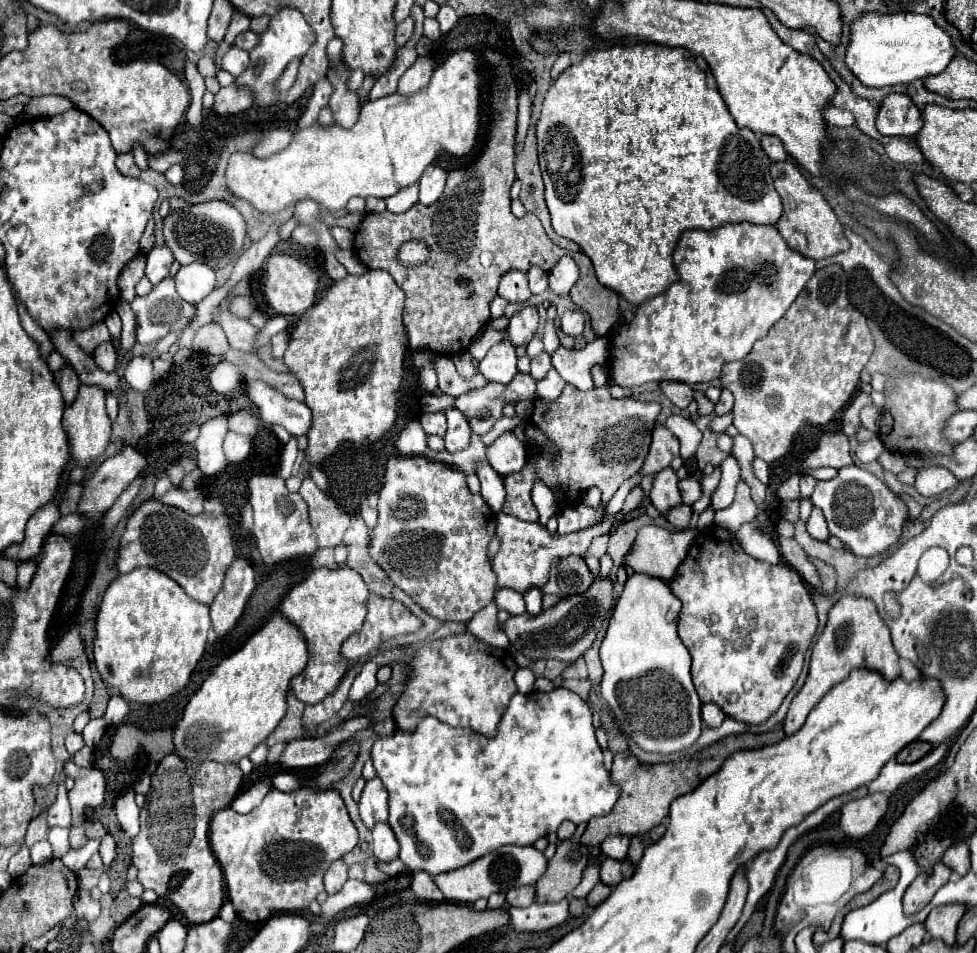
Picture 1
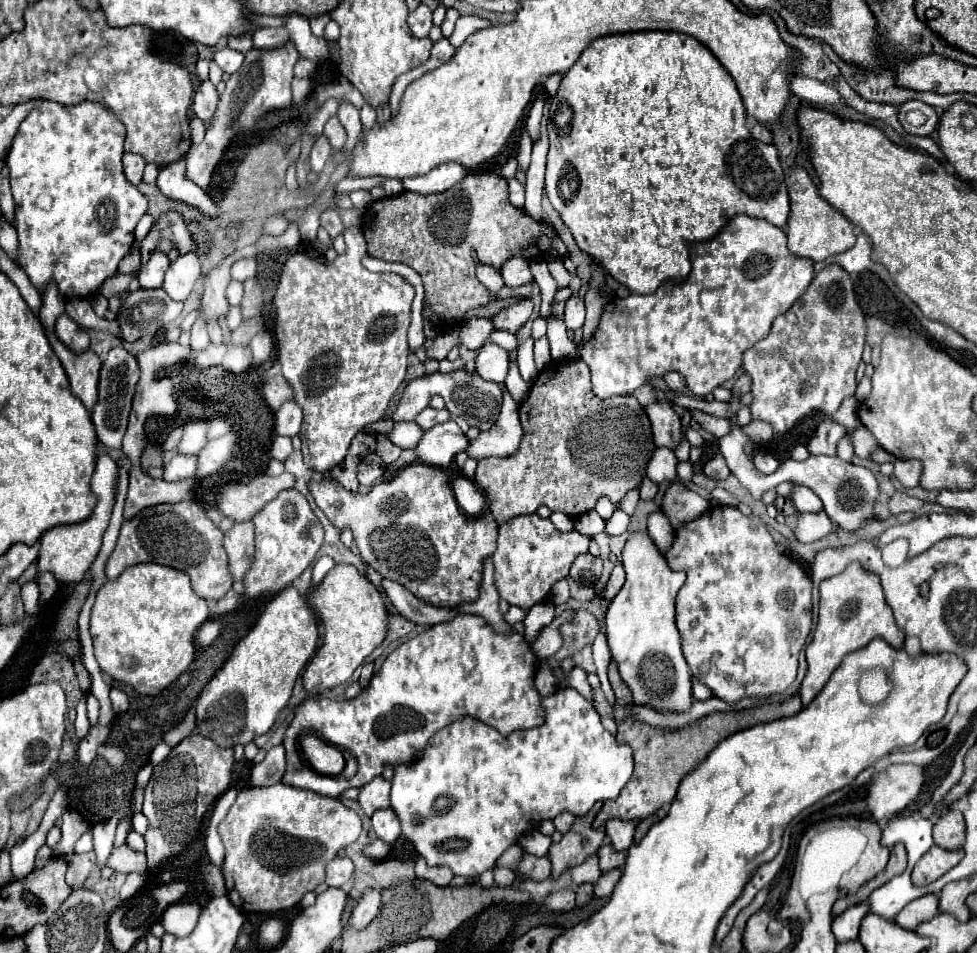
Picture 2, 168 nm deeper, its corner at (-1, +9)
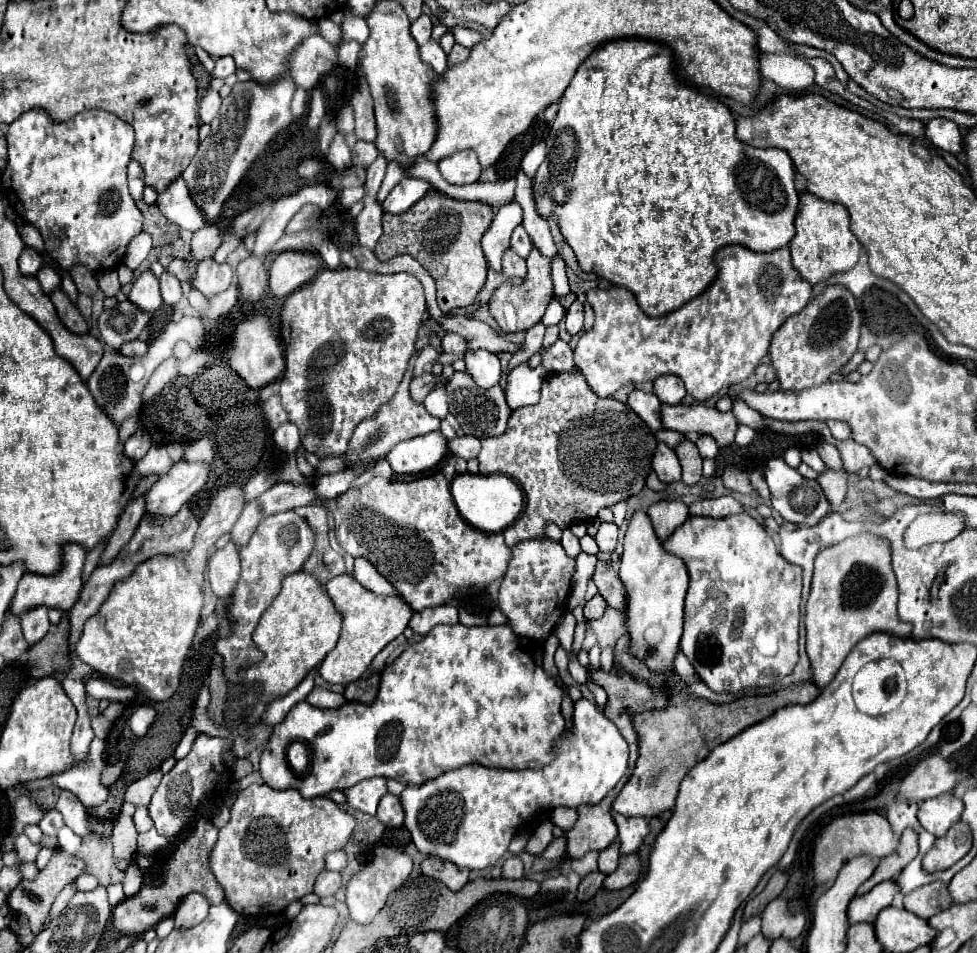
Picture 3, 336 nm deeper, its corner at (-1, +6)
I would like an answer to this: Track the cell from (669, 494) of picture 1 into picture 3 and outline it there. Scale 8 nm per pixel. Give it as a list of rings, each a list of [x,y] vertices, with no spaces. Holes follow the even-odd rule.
[[[658,444],[656,454],[652,458],[652,468],[658,474],[658,478],[666,484],[670,482],[678,482],[680,480],[680,464],[678,464],[678,456],[672,448],[668,448],[666,444]]]

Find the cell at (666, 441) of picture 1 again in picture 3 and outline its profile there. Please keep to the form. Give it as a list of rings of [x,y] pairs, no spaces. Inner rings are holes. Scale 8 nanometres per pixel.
[[[634,390],[628,396],[628,406],[650,426],[650,430],[658,432],[662,430],[662,418],[658,418],[658,410],[662,408],[662,402],[656,394],[646,394],[642,390]]]

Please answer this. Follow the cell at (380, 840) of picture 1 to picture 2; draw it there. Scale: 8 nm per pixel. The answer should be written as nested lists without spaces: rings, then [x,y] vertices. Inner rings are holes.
[[[392,807],[378,809],[372,815],[372,825],[374,825],[374,831],[376,831],[378,839],[382,839],[386,843],[396,841],[398,835],[400,835],[400,821],[398,821],[398,817],[396,817]]]

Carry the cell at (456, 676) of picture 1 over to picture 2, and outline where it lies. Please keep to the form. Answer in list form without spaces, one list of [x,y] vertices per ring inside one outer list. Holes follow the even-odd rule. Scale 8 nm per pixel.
[[[458,613],[454,619],[446,623],[432,625],[424,633],[420,633],[414,639],[404,641],[398,649],[394,649],[386,661],[382,663],[380,671],[372,677],[372,683],[368,689],[362,689],[360,695],[352,701],[330,701],[330,699],[306,699],[296,709],[294,721],[286,729],[284,735],[284,749],[286,749],[286,771],[282,777],[282,783],[298,787],[298,789],[310,789],[314,793],[326,795],[326,797],[338,797],[342,791],[356,787],[360,789],[374,777],[382,775],[384,767],[398,767],[408,765],[410,761],[418,759],[424,749],[428,747],[430,739],[436,731],[444,729],[446,725],[452,725],[454,721],[460,721],[464,717],[478,719],[494,729],[498,729],[502,735],[510,735],[516,729],[530,729],[544,723],[546,713],[542,707],[542,697],[534,685],[534,675],[538,669],[538,657],[534,655],[532,647],[524,641],[524,637],[516,631],[510,635],[496,633],[490,623],[480,615],[470,613]],[[304,731],[316,733],[318,737],[324,737],[326,743],[350,751],[358,759],[358,773],[342,781],[338,777],[314,773],[312,767],[308,767],[300,753],[298,753],[298,739]]]

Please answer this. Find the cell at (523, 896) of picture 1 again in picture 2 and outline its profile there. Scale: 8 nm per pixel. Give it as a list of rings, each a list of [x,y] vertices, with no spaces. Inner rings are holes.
[[[530,853],[522,855],[522,861],[520,861],[520,875],[522,877],[544,881],[550,875],[550,869],[552,869],[552,865],[550,865],[548,855],[538,857],[538,859],[534,859]]]

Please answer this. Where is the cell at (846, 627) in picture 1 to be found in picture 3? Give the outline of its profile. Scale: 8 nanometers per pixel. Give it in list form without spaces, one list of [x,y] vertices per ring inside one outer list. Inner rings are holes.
[[[870,534],[850,538],[824,548],[816,556],[810,598],[806,602],[806,652],[812,666],[812,680],[822,690],[838,672],[850,650],[874,632],[888,632],[908,638],[912,626],[898,620],[898,586],[890,566],[888,542]]]

